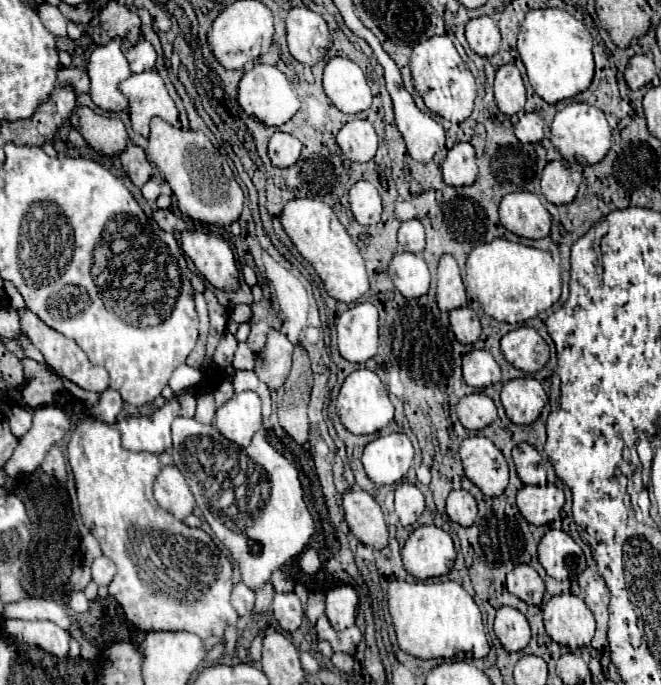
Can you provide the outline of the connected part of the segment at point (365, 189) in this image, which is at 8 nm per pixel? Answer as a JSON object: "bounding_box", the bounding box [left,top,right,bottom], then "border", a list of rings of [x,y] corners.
{"bounding_box":[350,180,382,226],"border":[[[366,180],[356,182],[350,188],[350,206],[352,206],[354,218],[362,226],[378,224],[380,214],[382,214],[382,200],[380,200],[380,194],[374,184],[370,184]]]}

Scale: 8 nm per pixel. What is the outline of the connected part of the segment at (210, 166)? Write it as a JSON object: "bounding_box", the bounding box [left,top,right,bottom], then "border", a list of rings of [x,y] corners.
{"bounding_box":[146,118,244,226],"border":[[[152,118],[146,154],[150,162],[154,162],[164,174],[164,180],[170,184],[174,196],[178,198],[182,214],[190,216],[192,220],[220,226],[232,224],[240,218],[244,202],[242,188],[234,180],[226,158],[214,148],[204,132],[174,128],[162,118]]]}

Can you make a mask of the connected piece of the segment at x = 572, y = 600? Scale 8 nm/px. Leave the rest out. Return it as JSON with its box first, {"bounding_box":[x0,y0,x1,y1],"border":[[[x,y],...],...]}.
{"bounding_box":[544,594,594,648],"border":[[[558,594],[544,606],[544,626],[548,636],[568,648],[588,646],[594,636],[594,616],[574,594]]]}

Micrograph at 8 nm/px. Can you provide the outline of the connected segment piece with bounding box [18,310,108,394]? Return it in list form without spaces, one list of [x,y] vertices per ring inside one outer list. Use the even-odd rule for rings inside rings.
[[[20,310],[18,312],[20,322],[22,322],[22,330],[26,332],[26,336],[30,338],[30,342],[44,354],[46,362],[54,368],[56,374],[68,378],[70,382],[74,382],[76,386],[90,390],[90,392],[104,392],[108,388],[108,372],[102,366],[94,366],[90,364],[90,360],[86,358],[86,354],[80,350],[80,346],[74,340],[68,340],[66,336],[62,336],[60,332],[48,328],[36,314],[32,314],[30,310]]]

